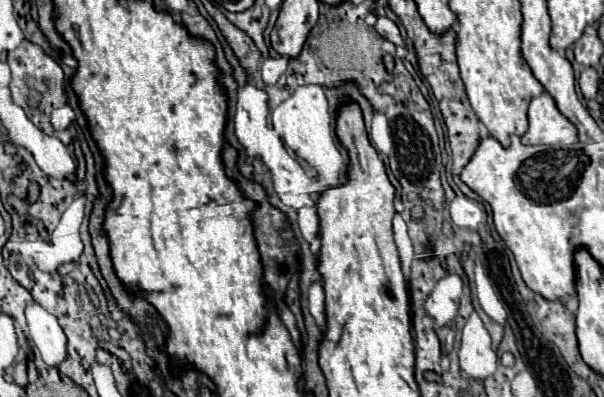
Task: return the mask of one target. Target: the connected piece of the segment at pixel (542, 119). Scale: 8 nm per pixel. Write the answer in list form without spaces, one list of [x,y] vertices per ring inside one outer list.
[[[548,92],[532,98],[528,106],[528,124],[528,132],[522,136],[526,145],[544,144],[560,150],[578,142],[576,126],[558,110]]]

